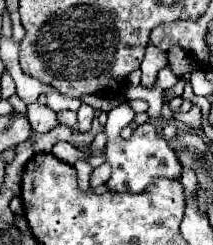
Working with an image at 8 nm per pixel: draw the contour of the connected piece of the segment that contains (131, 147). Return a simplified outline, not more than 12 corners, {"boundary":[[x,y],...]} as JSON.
{"boundary":[[109,112],[105,160],[111,192],[145,192],[155,178],[181,178],[181,164],[147,122]]}

